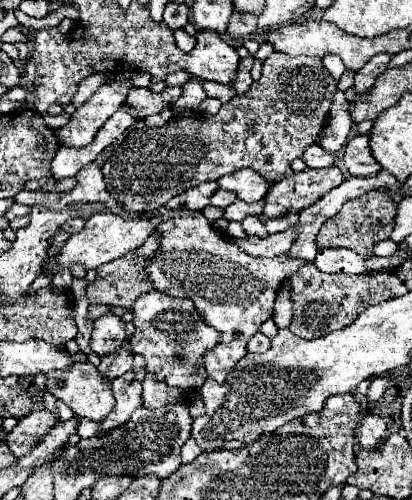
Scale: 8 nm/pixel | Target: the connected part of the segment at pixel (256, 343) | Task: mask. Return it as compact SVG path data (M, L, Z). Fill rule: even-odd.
M254 333L254 335L250 337L250 341L248 341L248 351L262 353L262 351L266 351L268 347L270 347L270 339L268 339L266 335L262 335L262 333Z

